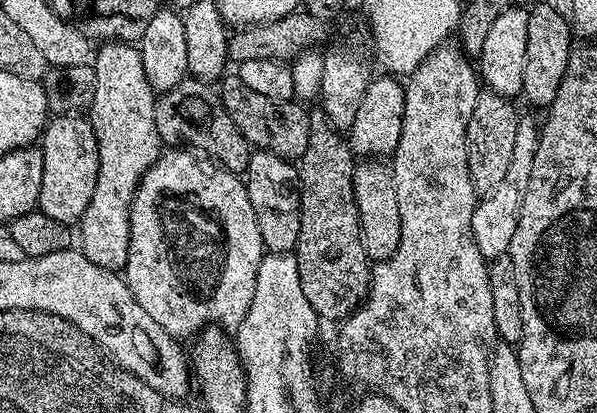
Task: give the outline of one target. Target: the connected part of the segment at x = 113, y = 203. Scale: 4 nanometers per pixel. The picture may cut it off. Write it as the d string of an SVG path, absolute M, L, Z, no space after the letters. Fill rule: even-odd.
M109 42L98 54L96 51L91 65L95 72L95 100L87 111L87 117L92 122L97 137L99 176L95 180L95 192L91 195L91 204L87 204L87 212L83 212L79 223L81 229L79 249L87 256L87 260L91 260L91 264L99 264L99 268L120 271L129 255L129 209L137 186L163 153L163 143L155 128L157 98L147 80L147 72L143 72L141 52L136 45Z

